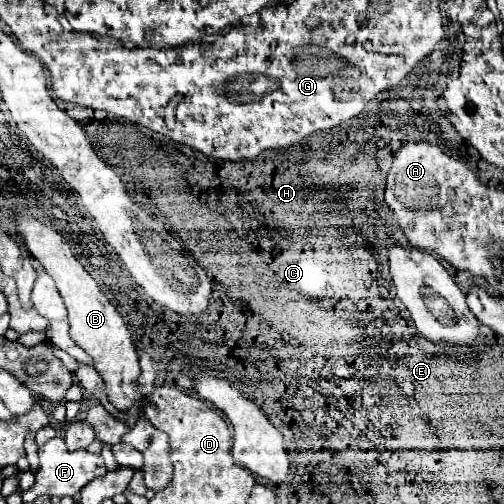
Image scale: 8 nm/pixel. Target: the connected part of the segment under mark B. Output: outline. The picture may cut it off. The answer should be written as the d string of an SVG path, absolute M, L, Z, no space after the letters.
M26 213L14 215L14 219L18 223L18 233L24 237L24 243L30 255L38 259L40 265L48 271L48 275L52 275L52 279L56 281L56 287L68 309L70 337L92 357L94 369L102 375L106 383L108 401L118 411L128 411L132 407L148 405L148 399L138 389L138 377L140 377L138 353L130 339L130 333L128 333L128 327L122 315L108 301L108 297L100 291L92 275L78 263L68 241L56 229L36 221L32 215L26 215Z

